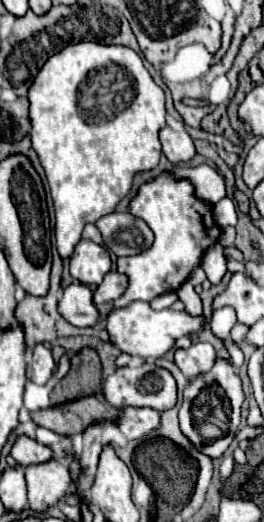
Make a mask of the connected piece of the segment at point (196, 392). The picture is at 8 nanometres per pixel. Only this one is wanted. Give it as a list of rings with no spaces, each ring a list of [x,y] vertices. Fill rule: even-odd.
[[[217,359],[217,363],[213,365],[209,373],[199,375],[191,385],[185,387],[183,403],[179,409],[179,427],[183,435],[195,445],[195,449],[199,449],[203,455],[211,459],[219,459],[227,451],[231,441],[235,439],[235,433],[241,421],[241,405],[243,405],[241,379],[237,377],[229,361]],[[215,409],[221,409],[221,411],[215,411]]]

